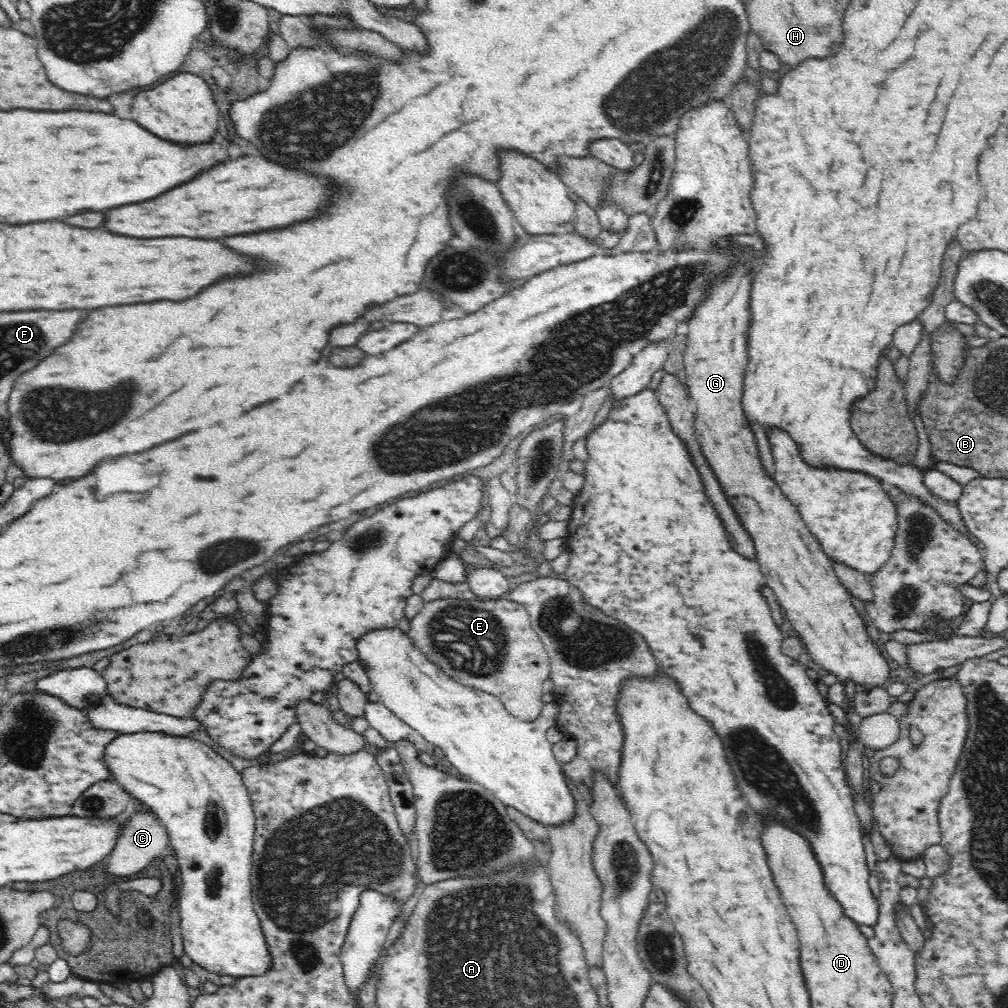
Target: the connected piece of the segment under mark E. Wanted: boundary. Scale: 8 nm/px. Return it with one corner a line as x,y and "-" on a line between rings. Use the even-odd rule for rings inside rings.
504,597
487,602
434,600
427,602
423,611
406,621
404,627
422,654
460,684
495,696
510,714
524,721
536,722
544,717
547,706
544,696
548,694
544,688
552,678
552,666
540,635
530,623
530,613
522,605
-
460,664
465,664
462,672
458,670
462,668

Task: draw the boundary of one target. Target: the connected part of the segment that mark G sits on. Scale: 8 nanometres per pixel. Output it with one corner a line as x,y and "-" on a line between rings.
754,247
746,248
742,256
738,256
738,264
730,268
730,276
718,280
698,308
689,316
684,327
688,334
687,349
684,360
687,372
686,385
690,400
696,405
695,432
704,457
708,460
712,471
722,486
730,505
738,515
738,520
754,540
756,560
766,575
766,583
780,606
784,608
788,622
800,632
804,642
808,644
810,654
822,666
826,666
836,676
844,678
844,682
858,682
875,687
885,686
891,681
890,663
887,656
880,656
880,650
874,647
867,633
863,617
852,605
852,594
846,590
844,583
834,571
835,560
824,553
822,543
806,526
804,517
788,499
782,488
774,481
774,476
766,470
756,439
754,428
744,409
744,380
750,368
750,330
752,330
752,292
754,292
754,276
756,260
760,251

